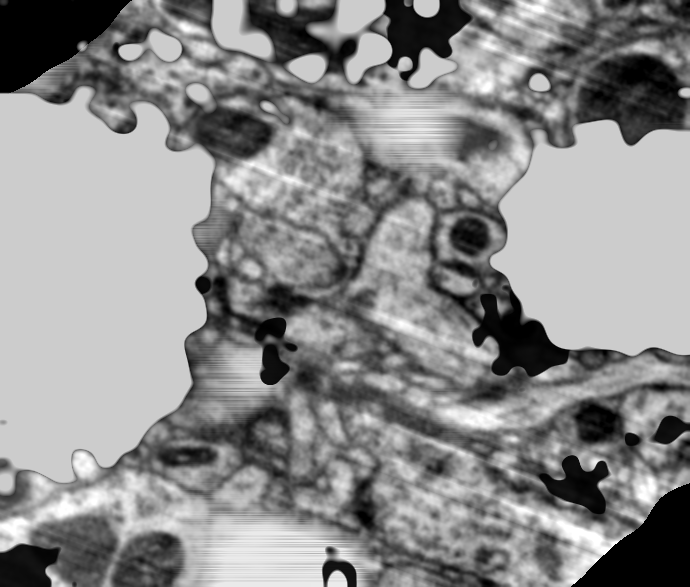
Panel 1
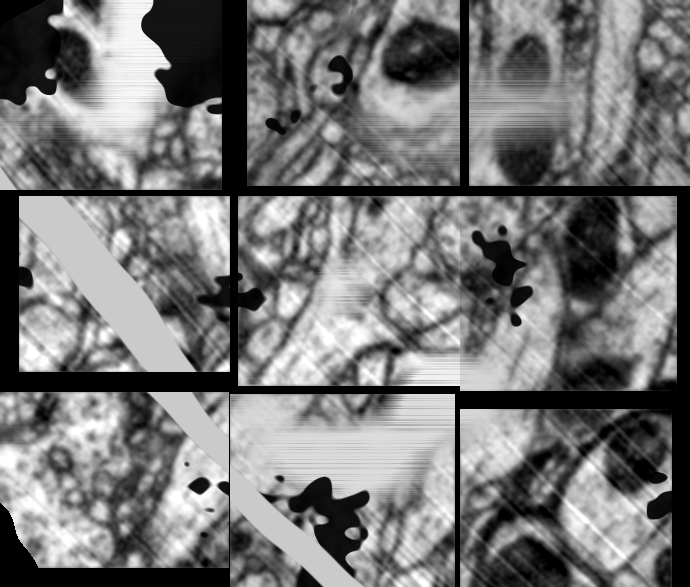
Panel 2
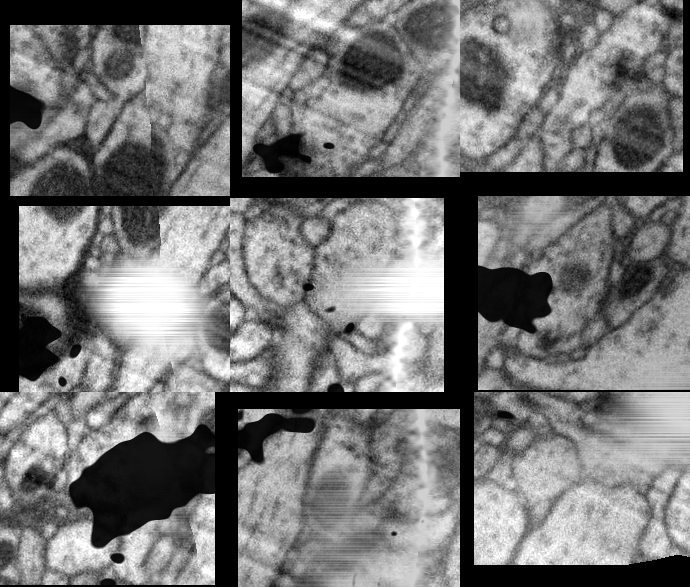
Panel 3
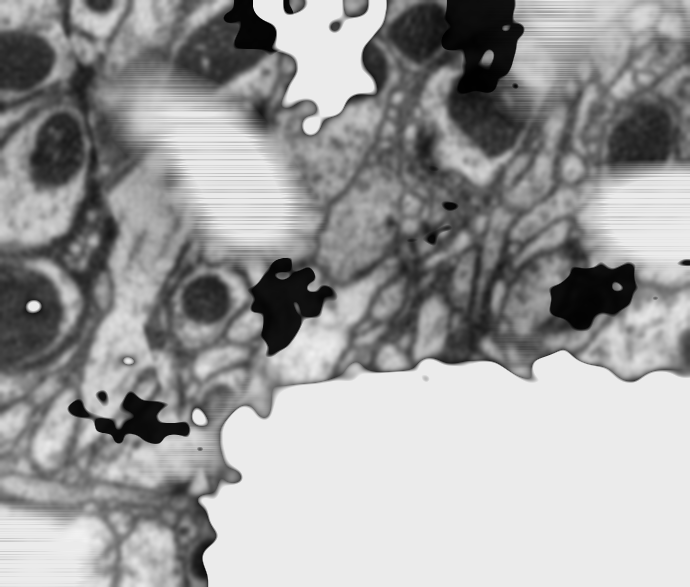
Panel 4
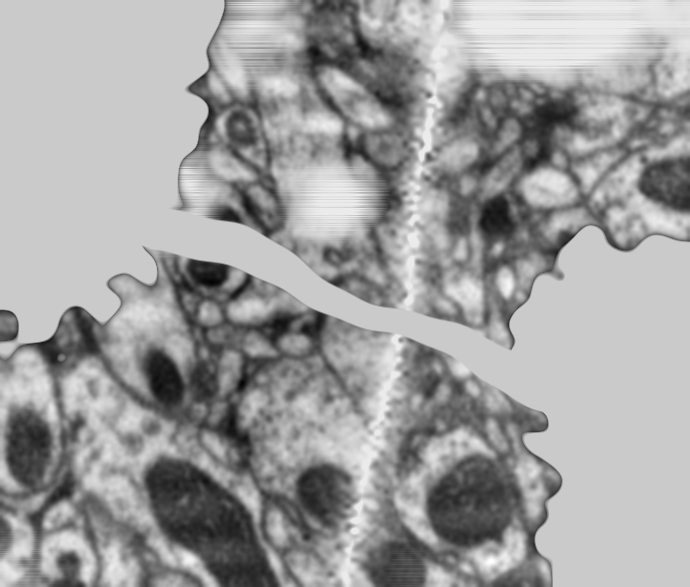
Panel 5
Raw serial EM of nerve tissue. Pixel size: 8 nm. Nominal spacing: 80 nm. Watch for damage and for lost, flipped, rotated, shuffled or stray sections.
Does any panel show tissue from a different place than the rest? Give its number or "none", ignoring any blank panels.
none

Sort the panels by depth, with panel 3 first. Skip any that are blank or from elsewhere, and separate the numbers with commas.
3, 2, 4, 5, 1

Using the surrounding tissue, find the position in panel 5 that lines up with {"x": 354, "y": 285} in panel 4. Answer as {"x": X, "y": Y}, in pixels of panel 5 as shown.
{"x": 369, "y": 264}

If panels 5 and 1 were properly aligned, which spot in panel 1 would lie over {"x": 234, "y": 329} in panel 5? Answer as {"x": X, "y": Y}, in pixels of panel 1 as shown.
{"x": 407, "y": 202}

